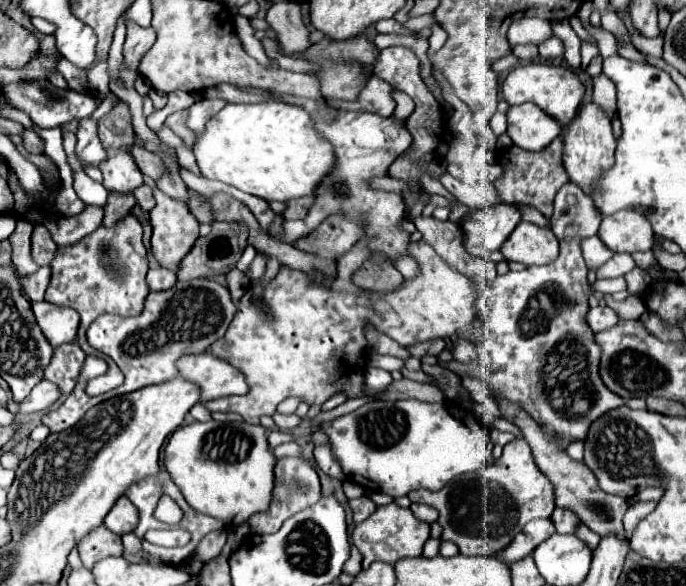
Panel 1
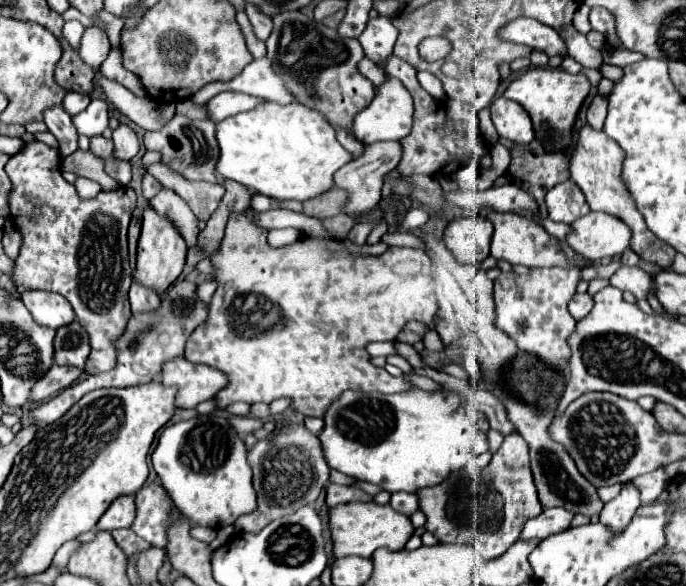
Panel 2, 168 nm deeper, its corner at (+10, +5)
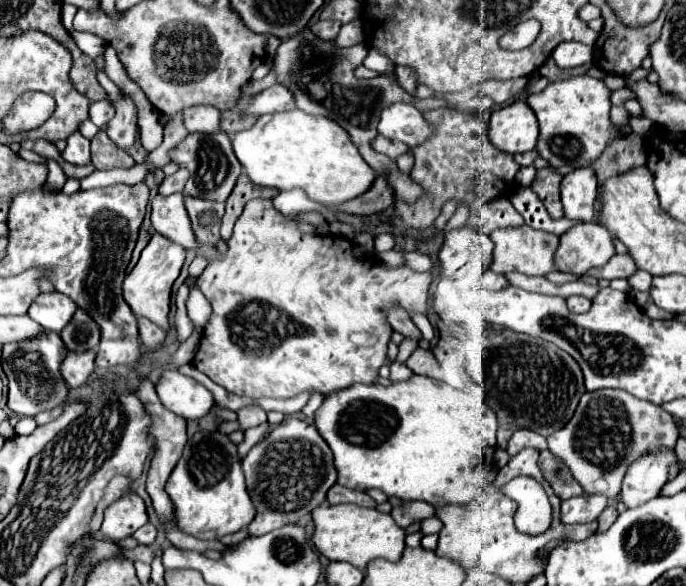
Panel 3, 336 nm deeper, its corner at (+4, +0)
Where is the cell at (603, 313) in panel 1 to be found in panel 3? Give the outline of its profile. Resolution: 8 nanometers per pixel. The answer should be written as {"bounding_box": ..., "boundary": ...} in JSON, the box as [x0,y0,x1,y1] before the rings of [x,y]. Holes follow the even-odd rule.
{"bounding_box":[567,295,591,313],"boundary":[[[571,295],[567,297],[567,307],[571,309],[571,313],[587,313],[587,309],[591,309],[591,299],[583,295]]]}

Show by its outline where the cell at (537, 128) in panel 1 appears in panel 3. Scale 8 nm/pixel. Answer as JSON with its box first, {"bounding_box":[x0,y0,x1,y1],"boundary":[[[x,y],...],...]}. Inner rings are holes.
{"bounding_box":[489,99,537,153],"boundary":[[[517,99],[507,107],[499,107],[491,113],[489,137],[491,141],[507,153],[533,151],[537,143],[537,121],[531,107]]]}

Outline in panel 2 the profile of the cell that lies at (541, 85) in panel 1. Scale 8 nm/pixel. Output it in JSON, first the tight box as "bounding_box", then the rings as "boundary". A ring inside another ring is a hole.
{"bounding_box":[505,68,591,152],"boundary":[[[531,68],[519,78],[515,78],[505,90],[505,98],[519,102],[533,120],[535,138],[543,144],[547,152],[567,150],[573,146],[573,126],[577,114],[589,96],[591,84],[585,74],[569,74],[563,68]]]}

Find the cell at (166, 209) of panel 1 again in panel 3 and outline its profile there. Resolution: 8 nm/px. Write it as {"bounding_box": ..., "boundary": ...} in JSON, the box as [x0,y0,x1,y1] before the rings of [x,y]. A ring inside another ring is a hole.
{"bounding_box":[123,233,187,329],"boundary":[[[155,233],[151,237],[149,245],[141,253],[139,263],[129,273],[129,277],[123,281],[123,297],[135,315],[147,317],[155,325],[169,329],[167,315],[169,315],[169,303],[171,303],[171,287],[181,273],[181,267],[185,263],[185,255],[187,255],[187,251],[181,245],[169,241],[167,237],[163,237],[159,233]]]}

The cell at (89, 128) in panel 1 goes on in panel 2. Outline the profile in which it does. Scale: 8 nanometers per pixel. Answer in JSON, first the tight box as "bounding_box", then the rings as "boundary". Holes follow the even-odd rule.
{"bounding_box":[73,98,109,136],"boundary":[[[93,98],[91,104],[81,114],[73,116],[73,124],[75,124],[77,132],[87,134],[87,136],[103,134],[103,130],[107,128],[107,122],[109,122],[107,110],[109,110],[109,106],[105,100]]]}

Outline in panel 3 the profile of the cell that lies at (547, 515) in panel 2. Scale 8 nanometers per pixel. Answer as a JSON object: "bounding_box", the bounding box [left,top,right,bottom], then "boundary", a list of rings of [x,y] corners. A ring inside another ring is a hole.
{"bounding_box":[561,495,609,525],"boundary":[[[585,495],[585,497],[567,499],[561,503],[561,521],[563,525],[591,523],[601,515],[601,511],[607,505],[609,505],[609,499],[603,495]]]}

